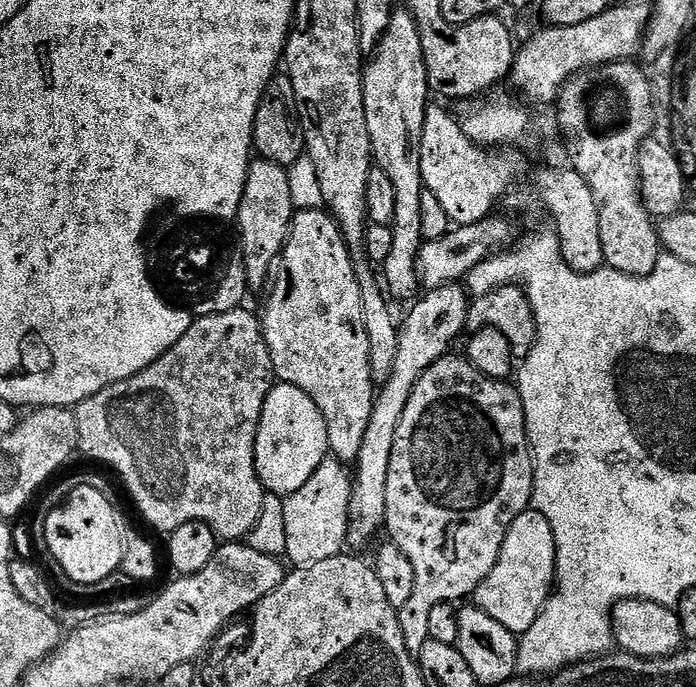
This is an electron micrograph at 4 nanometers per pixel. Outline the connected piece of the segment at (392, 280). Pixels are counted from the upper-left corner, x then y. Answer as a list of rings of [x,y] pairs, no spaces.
[[[393,12],[390,26],[384,32],[383,40],[379,41],[379,48],[376,57],[373,60],[371,57],[364,69],[364,109],[375,163],[394,182],[396,194],[396,216],[391,222],[394,250],[390,250],[390,258],[382,266],[382,272],[394,295],[415,297],[422,288],[418,261],[420,249],[426,243],[422,140],[430,107],[430,89],[420,27],[411,12]]]

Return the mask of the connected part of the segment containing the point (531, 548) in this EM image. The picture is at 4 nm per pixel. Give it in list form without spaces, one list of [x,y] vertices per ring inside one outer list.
[[[530,506],[508,528],[508,537],[494,570],[476,587],[475,607],[481,608],[494,622],[502,622],[513,634],[523,634],[534,626],[556,582],[556,539],[545,516]]]

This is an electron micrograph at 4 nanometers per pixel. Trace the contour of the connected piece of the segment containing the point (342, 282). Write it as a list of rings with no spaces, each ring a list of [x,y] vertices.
[[[320,208],[297,211],[292,217],[292,231],[288,234],[288,242],[278,260],[280,273],[276,280],[280,284],[273,286],[272,293],[268,296],[268,305],[262,311],[264,340],[268,344],[268,353],[272,356],[275,379],[282,384],[298,386],[306,394],[310,394],[328,427],[329,449],[334,453],[335,459],[341,462],[359,461],[378,395],[370,360],[370,334],[366,328],[365,289],[360,288],[351,255],[353,253],[335,216]]]

